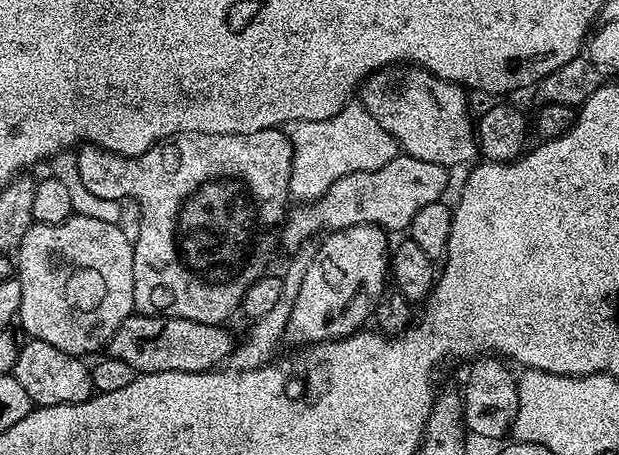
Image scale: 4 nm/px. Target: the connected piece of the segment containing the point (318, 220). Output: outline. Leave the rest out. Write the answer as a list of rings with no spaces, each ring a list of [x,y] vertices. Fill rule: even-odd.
[[[400,154],[377,170],[345,174],[337,178],[337,182],[333,182],[333,186],[329,186],[329,190],[318,200],[295,206],[299,208],[292,207],[285,221],[285,229],[299,242],[310,241],[314,232],[322,233],[324,230],[338,230],[358,224],[372,224],[391,234],[402,228],[404,231],[410,229],[417,210],[429,206],[429,202],[444,199],[447,176],[448,169],[437,162],[421,162],[421,158]]]

